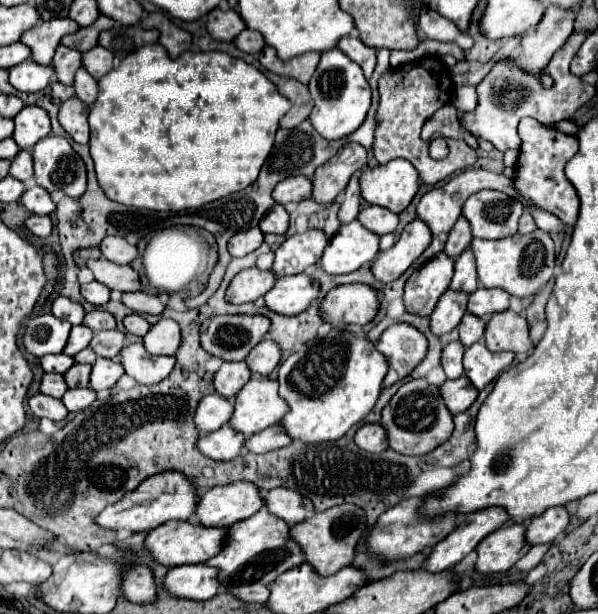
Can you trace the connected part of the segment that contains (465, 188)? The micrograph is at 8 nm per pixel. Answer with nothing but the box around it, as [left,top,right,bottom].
[417,168,529,236]

